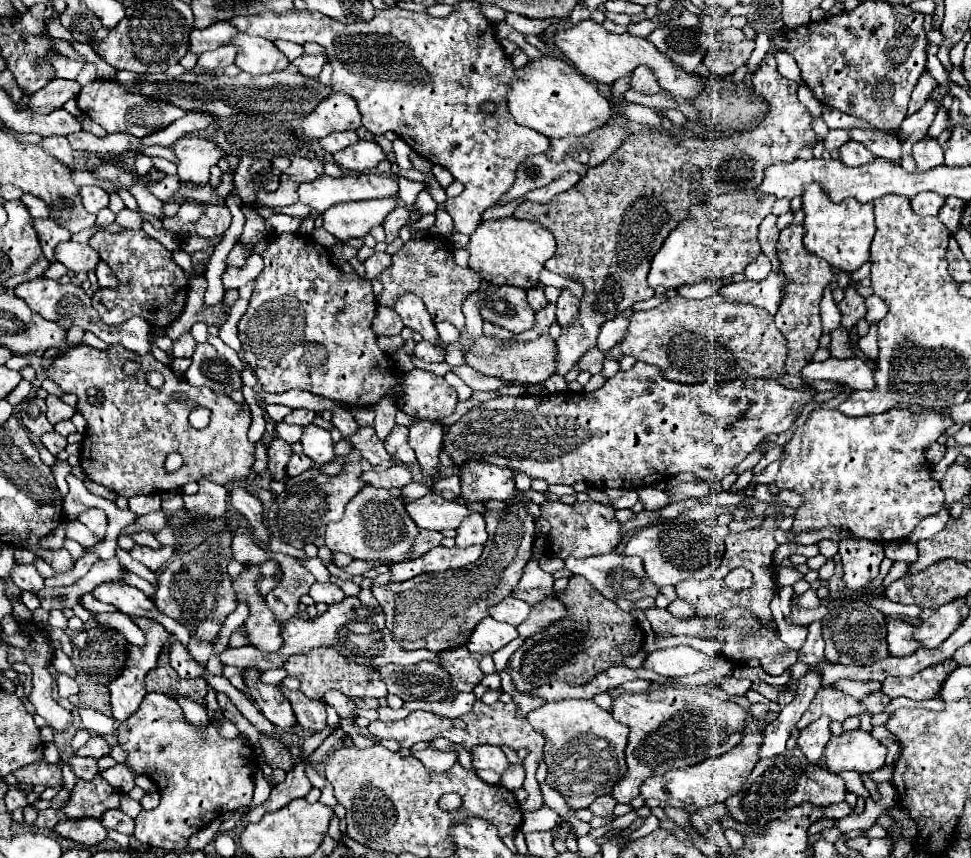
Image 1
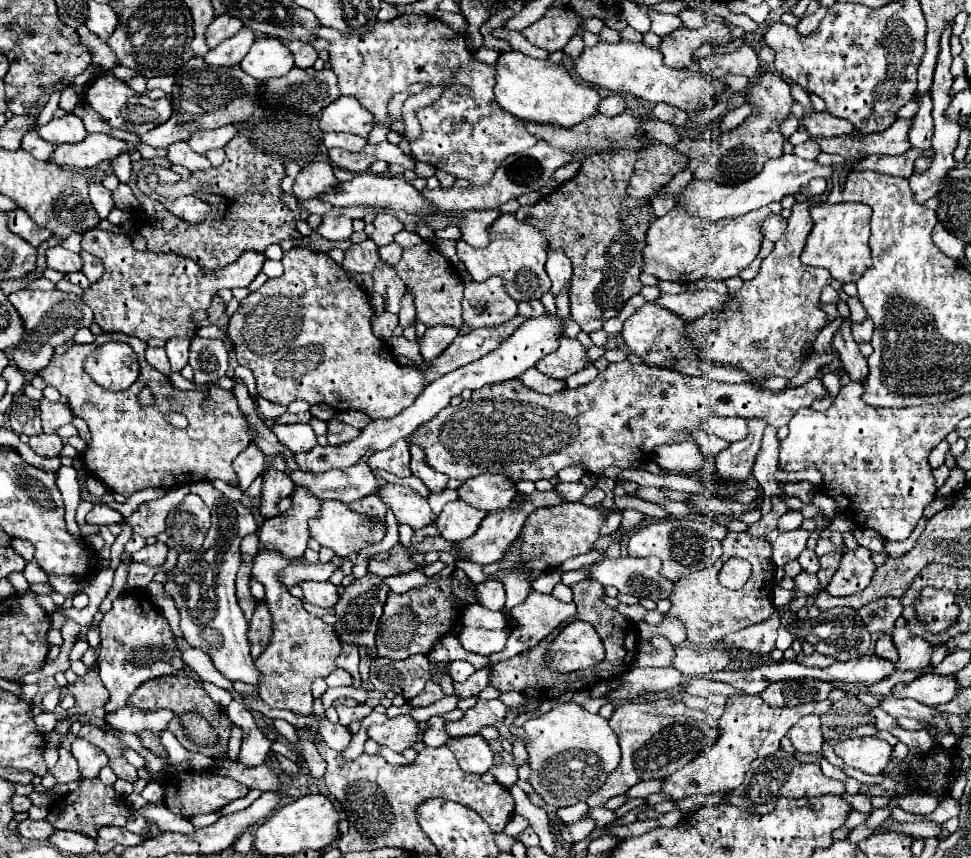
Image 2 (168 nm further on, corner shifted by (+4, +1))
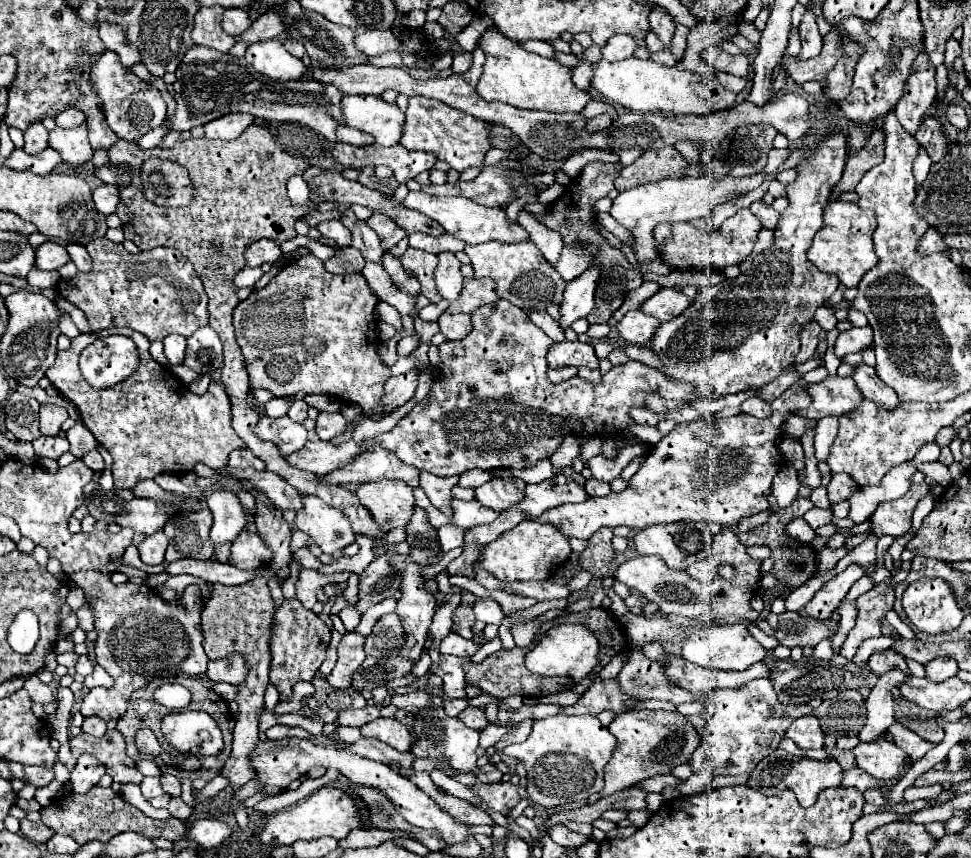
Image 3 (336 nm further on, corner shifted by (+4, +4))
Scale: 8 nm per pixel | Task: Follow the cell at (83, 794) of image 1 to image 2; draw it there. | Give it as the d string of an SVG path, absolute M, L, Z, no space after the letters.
M82 779L80 787L74 793L68 793L68 795L60 797L54 803L54 807L50 809L46 821L50 821L56 829L76 831L76 833L82 833L90 839L96 839L100 827L104 827L104 825L126 827L128 817L130 817L130 807L126 805L124 797L114 793L112 787L102 785L100 779Z

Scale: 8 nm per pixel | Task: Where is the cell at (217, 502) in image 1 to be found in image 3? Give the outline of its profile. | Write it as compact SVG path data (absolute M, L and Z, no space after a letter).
M208 508L200 512L182 512L180 516L170 516L164 534L170 540L166 550L166 560L180 560L180 558L196 558L208 560L214 550L208 538L212 526L212 516Z

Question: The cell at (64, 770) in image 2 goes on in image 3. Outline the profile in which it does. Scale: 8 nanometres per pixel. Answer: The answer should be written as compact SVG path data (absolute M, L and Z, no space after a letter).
M28 766L28 768L24 768L24 772L26 772L28 784L34 784L36 788L42 788L54 780L54 770L50 770L50 768Z

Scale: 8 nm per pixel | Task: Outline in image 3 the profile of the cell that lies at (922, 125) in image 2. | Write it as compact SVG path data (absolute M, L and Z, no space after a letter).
M920 52L912 64L912 74L904 88L904 96L894 110L900 124L910 134L914 134L922 126L926 110L936 100L934 72L936 72L936 68L928 62L928 56L924 52Z

